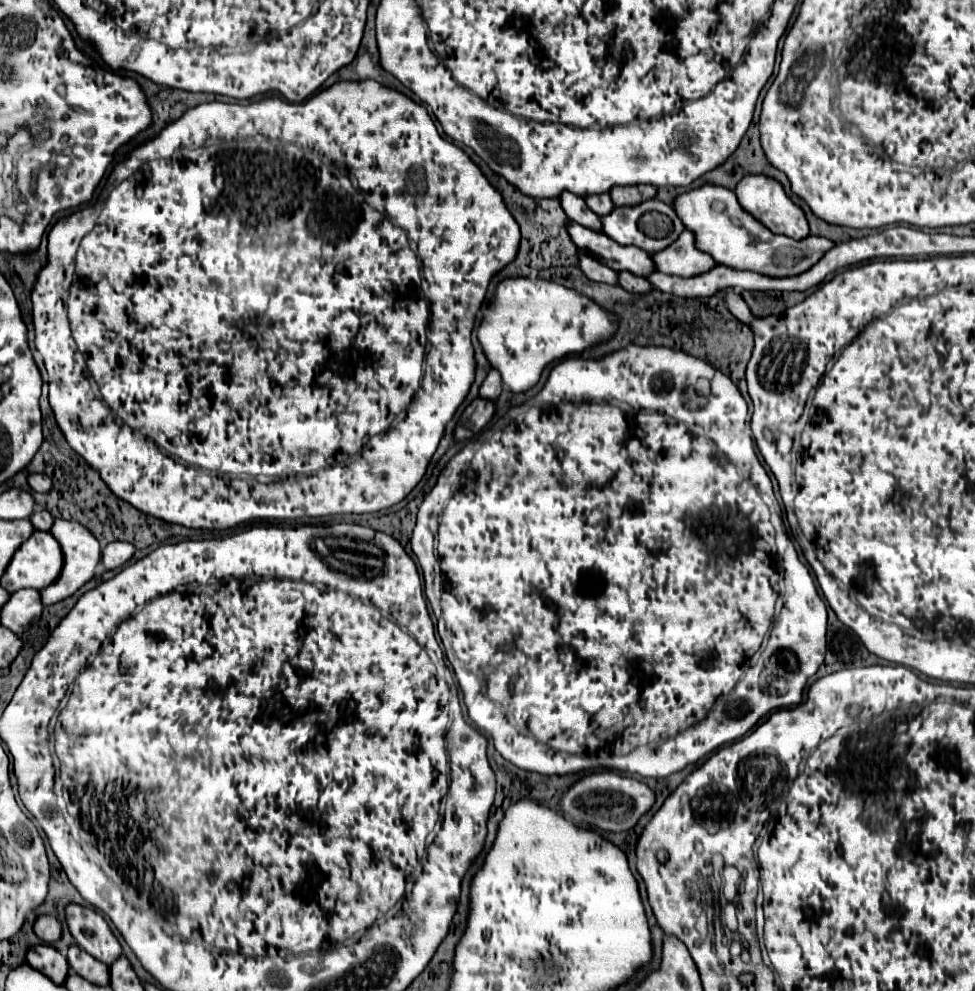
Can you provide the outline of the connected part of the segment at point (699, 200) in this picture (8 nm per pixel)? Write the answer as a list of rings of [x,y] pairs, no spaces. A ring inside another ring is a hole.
[[[702,186],[682,194],[674,202],[676,214],[682,218],[688,230],[694,230],[700,250],[712,254],[720,264],[740,270],[752,270],[766,276],[796,276],[814,266],[836,244],[822,236],[804,240],[790,240],[786,236],[774,236],[756,218],[746,214],[736,200],[736,194],[722,186]]]

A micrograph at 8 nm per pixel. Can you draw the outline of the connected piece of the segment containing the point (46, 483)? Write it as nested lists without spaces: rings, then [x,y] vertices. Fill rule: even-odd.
[[[30,474],[30,476],[28,476],[28,484],[30,484],[32,490],[36,490],[36,492],[48,492],[48,490],[52,488],[52,480],[50,480],[50,476],[46,476],[46,474]]]

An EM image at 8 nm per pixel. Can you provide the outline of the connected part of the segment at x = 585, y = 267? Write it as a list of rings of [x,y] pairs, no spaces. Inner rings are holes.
[[[580,254],[580,270],[594,282],[604,284],[618,284],[618,272],[610,270],[608,266],[600,264],[596,258],[590,258],[588,254]]]

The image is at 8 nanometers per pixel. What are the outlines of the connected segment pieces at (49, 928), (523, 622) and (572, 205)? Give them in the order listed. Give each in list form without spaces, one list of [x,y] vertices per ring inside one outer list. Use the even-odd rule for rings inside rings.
[[[40,916],[34,924],[34,932],[46,944],[54,944],[62,936],[62,924],[54,916]]]
[[[626,346],[622,350],[616,350],[616,352],[610,352],[602,358],[568,358],[568,360],[562,360],[558,362],[552,370],[550,370],[550,376],[544,384],[544,388],[532,396],[530,400],[526,400],[522,406],[510,410],[502,420],[498,420],[492,428],[488,428],[480,440],[476,442],[470,442],[468,446],[464,446],[446,466],[444,470],[440,472],[438,476],[438,482],[436,486],[432,488],[432,492],[424,498],[420,510],[418,510],[418,520],[416,520],[416,526],[414,526],[414,534],[412,534],[412,552],[416,554],[418,562],[420,562],[420,568],[422,568],[422,574],[424,574],[424,586],[426,586],[426,596],[428,596],[428,602],[438,624],[444,624],[446,630],[450,633],[450,650],[444,649],[445,656],[450,660],[454,671],[455,678],[460,688],[462,688],[462,694],[464,694],[464,704],[468,708],[468,716],[472,720],[472,724],[486,736],[492,736],[494,740],[494,746],[496,750],[502,754],[502,758],[506,758],[508,762],[512,762],[514,766],[522,768],[522,770],[530,770],[530,772],[538,772],[538,774],[576,774],[576,772],[582,772],[582,770],[592,770],[592,768],[598,768],[602,766],[600,762],[596,762],[598,758],[608,758],[608,756],[624,756],[628,758],[628,772],[632,774],[638,774],[638,776],[652,776],[652,778],[664,778],[664,776],[670,776],[674,772],[680,772],[682,768],[686,768],[688,764],[696,764],[700,758],[704,758],[706,754],[714,752],[716,748],[720,748],[722,744],[730,744],[738,738],[742,738],[750,728],[754,728],[758,724],[760,718],[764,718],[768,712],[772,710],[778,710],[778,708],[786,708],[786,706],[796,706],[800,704],[802,700],[802,690],[808,682],[810,676],[814,676],[820,668],[820,664],[824,663],[825,655],[827,652],[827,626],[828,626],[828,614],[826,604],[824,600],[818,596],[816,592],[816,586],[814,586],[814,580],[808,572],[808,568],[798,560],[798,554],[796,554],[796,548],[790,544],[788,550],[784,552],[784,560],[780,564],[780,556],[776,554],[776,536],[774,536],[774,528],[770,524],[770,512],[768,512],[768,506],[764,504],[762,500],[762,494],[768,494],[772,496],[772,482],[764,470],[764,466],[760,464],[758,456],[756,456],[756,450],[754,450],[754,442],[752,442],[752,431],[750,424],[746,424],[749,421],[748,406],[746,400],[742,398],[740,390],[736,388],[736,384],[726,376],[722,374],[720,370],[716,370],[714,366],[710,366],[708,362],[700,360],[700,358],[694,358],[686,352],[680,352],[680,350],[672,350],[672,348],[662,348],[662,346]],[[700,380],[708,380],[710,384],[710,394],[706,394],[706,400],[704,396],[700,394],[702,398],[702,408],[694,408],[698,404],[698,390],[696,390],[696,384]],[[694,408],[691,415],[687,415],[687,410]],[[662,412],[662,414],[670,414],[670,418],[674,418],[674,422],[683,424],[666,424],[666,420],[650,420],[648,413]],[[784,566],[784,586],[786,586],[786,594],[784,594],[784,606],[778,614],[778,618],[774,620],[774,606],[776,606],[776,600],[778,600],[778,582],[780,582],[780,568]],[[770,632],[768,640],[766,640],[766,648],[764,648],[764,656],[758,654],[758,650],[762,648],[762,642],[766,638],[766,634]]]
[[[562,194],[560,204],[564,208],[564,212],[568,214],[568,218],[580,226],[588,226],[590,230],[598,230],[602,232],[602,222],[600,216],[590,212],[590,208],[586,206],[586,202],[574,194]]]

